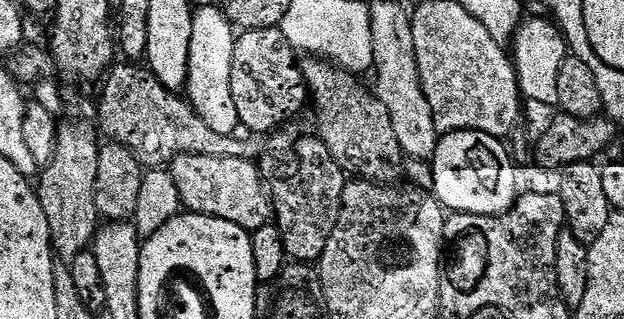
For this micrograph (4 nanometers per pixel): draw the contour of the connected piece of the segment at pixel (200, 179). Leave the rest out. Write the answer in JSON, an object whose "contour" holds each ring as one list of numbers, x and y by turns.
{"contour":[[179,155,170,164,170,170,174,183,178,185,180,202,191,214,230,221,249,233,262,229,273,218,269,189,265,186,259,166,253,160,213,155]]}

